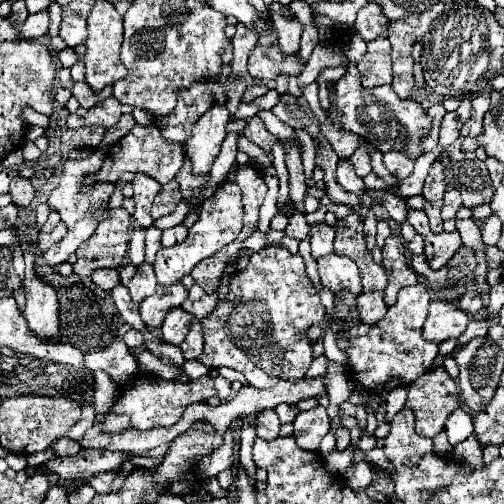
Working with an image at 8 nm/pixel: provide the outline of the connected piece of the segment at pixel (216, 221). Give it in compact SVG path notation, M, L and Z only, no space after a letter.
M226 184L224 188L216 190L214 196L206 198L202 202L202 210L200 216L196 220L196 224L190 228L188 238L182 244L176 244L172 248L162 248L156 254L156 262L154 262L154 274L158 284L162 286L170 286L174 282L180 282L184 276L188 276L192 272L192 268L202 262L204 258L210 258L212 254L216 254L220 248L224 248L226 244L230 244L242 230L242 202L240 202L240 188L234 184Z

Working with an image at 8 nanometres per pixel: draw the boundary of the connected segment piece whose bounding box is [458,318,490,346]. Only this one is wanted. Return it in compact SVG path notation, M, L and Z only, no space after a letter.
M476 318L476 320L472 320L470 324L468 324L468 328L466 328L466 332L458 338L458 344L462 346L464 342L470 342L472 338L476 338L476 336L486 336L486 332L488 332L488 322L484 322L482 318Z

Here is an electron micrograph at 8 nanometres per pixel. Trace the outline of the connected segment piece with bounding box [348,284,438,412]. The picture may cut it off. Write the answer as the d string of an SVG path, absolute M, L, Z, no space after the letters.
M416 284L398 292L398 300L388 308L384 320L380 320L366 336L350 340L352 348L348 350L352 368L350 374L354 380L362 382L372 394L378 394L382 404L378 412L384 412L386 394L396 386L408 386L418 376L422 376L434 362L438 354L438 344L430 344L422 338L422 326L428 316L430 294L424 284Z

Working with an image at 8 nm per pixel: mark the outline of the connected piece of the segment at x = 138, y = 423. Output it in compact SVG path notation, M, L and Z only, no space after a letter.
M202 376L198 380L188 380L186 384L172 382L172 380L162 380L162 378L160 380L158 378L156 380L134 378L122 388L122 396L112 406L112 412L128 414L132 418L132 426L140 428L140 430L146 430L150 426L172 426L172 424L178 422L178 418L182 416L182 412L188 404L208 400L210 396L226 398L226 394L230 394L230 382L224 380L222 376L218 376L218 378Z

